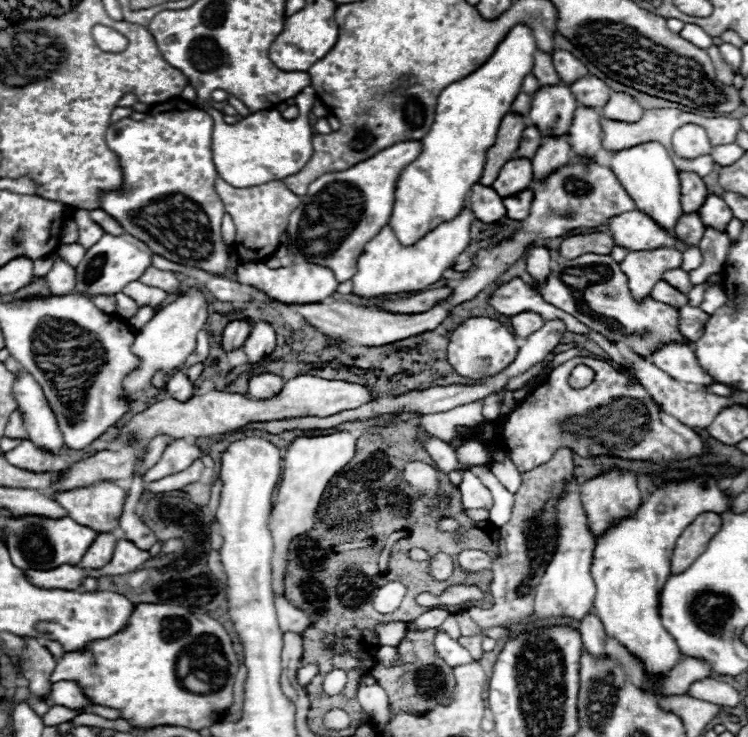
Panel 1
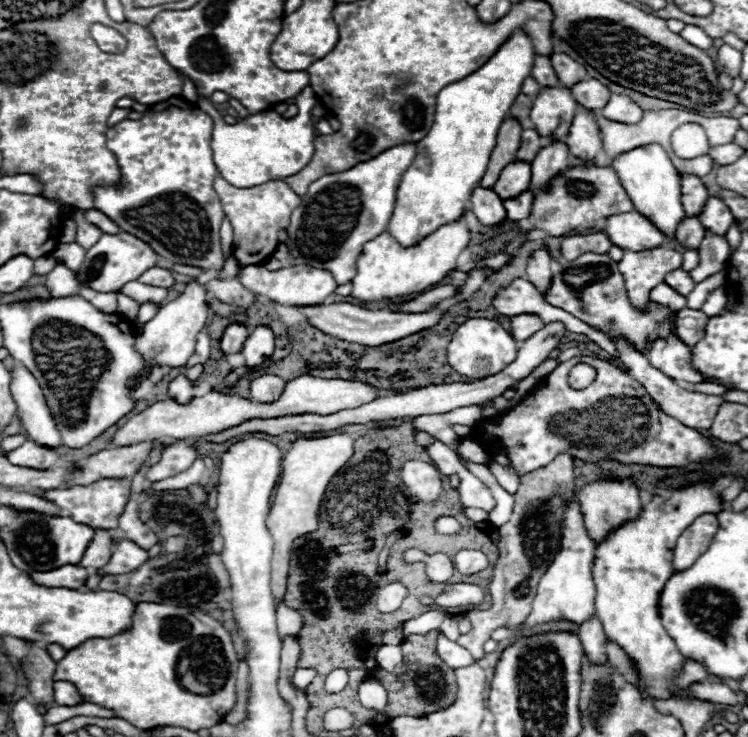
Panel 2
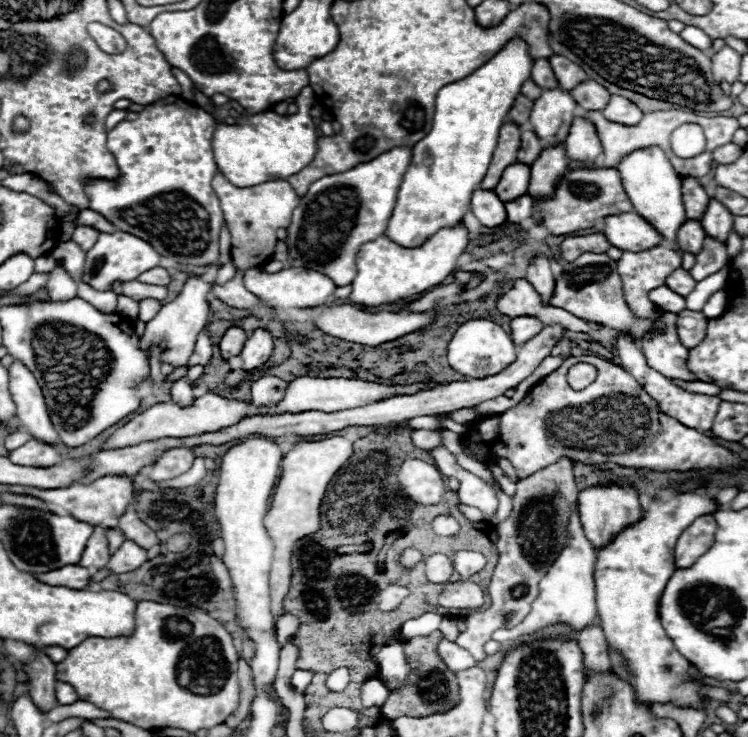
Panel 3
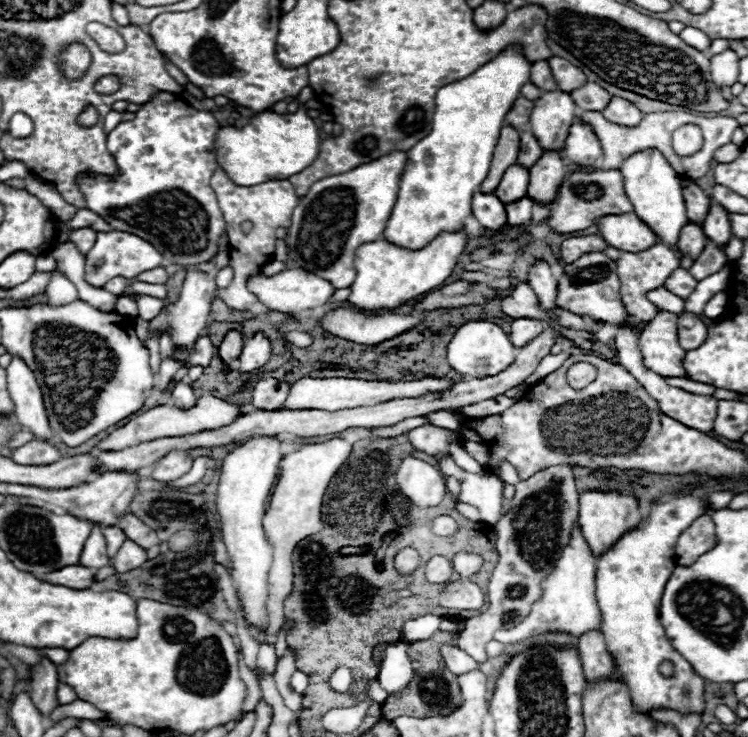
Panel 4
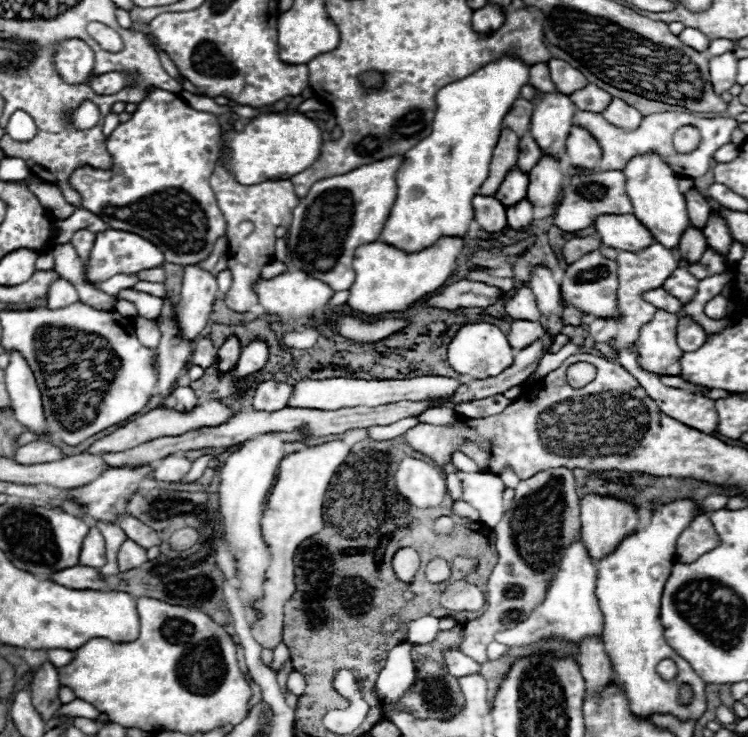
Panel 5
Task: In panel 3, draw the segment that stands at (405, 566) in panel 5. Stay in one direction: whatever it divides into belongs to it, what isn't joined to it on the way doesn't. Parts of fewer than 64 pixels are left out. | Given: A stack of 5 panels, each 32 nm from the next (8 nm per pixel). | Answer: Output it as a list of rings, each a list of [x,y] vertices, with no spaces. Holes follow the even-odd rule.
[[[406,548],[402,554],[400,554],[400,558],[398,558],[398,562],[400,562],[400,566],[414,566],[414,564],[418,564],[422,560],[422,554],[418,552],[418,550],[414,550],[414,548]]]

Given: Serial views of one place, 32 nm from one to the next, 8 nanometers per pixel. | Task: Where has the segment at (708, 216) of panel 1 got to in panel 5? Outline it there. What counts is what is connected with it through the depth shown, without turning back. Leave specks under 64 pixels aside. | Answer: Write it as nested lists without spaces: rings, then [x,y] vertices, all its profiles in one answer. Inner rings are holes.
[[[714,212],[710,214],[708,226],[706,226],[706,230],[704,230],[704,236],[706,236],[706,240],[708,240],[708,246],[710,246],[712,250],[716,250],[716,252],[724,258],[724,262],[728,262],[726,256],[728,256],[728,250],[730,250],[730,246],[732,246],[732,236],[730,236],[730,232],[728,232],[724,220],[722,220],[718,214],[714,214]]]

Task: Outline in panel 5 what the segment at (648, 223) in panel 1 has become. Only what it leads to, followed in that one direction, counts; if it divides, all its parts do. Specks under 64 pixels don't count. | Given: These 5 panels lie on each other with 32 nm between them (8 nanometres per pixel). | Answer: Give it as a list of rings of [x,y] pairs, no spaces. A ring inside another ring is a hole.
[[[602,214],[594,220],[594,228],[602,244],[616,250],[638,252],[654,242],[648,228],[634,214]]]

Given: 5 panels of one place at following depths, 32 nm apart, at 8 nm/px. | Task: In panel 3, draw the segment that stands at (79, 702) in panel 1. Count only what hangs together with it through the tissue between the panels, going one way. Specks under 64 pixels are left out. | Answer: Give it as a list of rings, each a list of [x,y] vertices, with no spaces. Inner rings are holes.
[[[58,681],[56,684],[56,700],[58,700],[58,704],[72,704],[78,700],[78,694],[70,684]]]

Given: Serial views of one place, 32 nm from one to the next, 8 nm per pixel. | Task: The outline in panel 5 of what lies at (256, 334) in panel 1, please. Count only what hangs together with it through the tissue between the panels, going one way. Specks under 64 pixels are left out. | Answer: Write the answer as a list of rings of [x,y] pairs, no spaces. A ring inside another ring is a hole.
[[[256,340],[256,342],[248,344],[246,348],[242,348],[238,366],[234,368],[236,380],[242,380],[242,378],[258,372],[260,368],[264,368],[266,360],[268,360],[268,346],[262,340]]]

